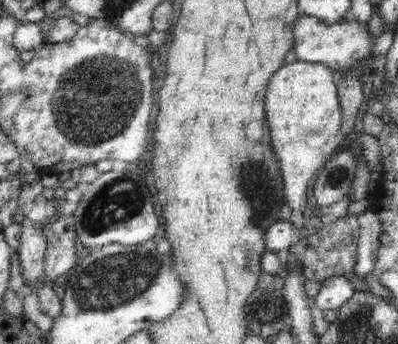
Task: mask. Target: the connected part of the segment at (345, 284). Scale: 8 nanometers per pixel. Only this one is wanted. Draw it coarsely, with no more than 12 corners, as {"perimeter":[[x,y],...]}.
{"perimeter":[[328,277],[313,297],[321,311],[336,312],[355,293],[351,280]]}

